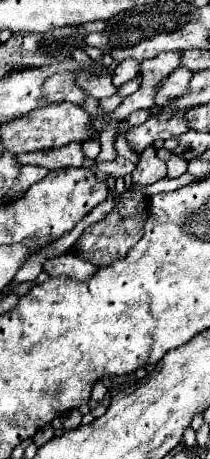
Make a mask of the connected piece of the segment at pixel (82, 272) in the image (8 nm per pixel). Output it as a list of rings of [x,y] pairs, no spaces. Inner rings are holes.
[[[63,253],[59,257],[47,259],[43,269],[49,273],[49,277],[67,277],[73,281],[87,281],[97,273],[95,265],[91,265],[89,261],[83,261],[73,253]]]

